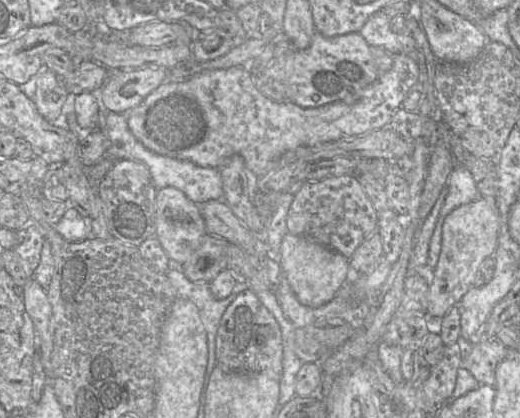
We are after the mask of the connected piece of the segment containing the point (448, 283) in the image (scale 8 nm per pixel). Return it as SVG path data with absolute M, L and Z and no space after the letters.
M480 197L448 214L443 223L441 251L427 295L428 316L441 319L471 289L479 266L495 251L498 234L499 211L493 198Z

